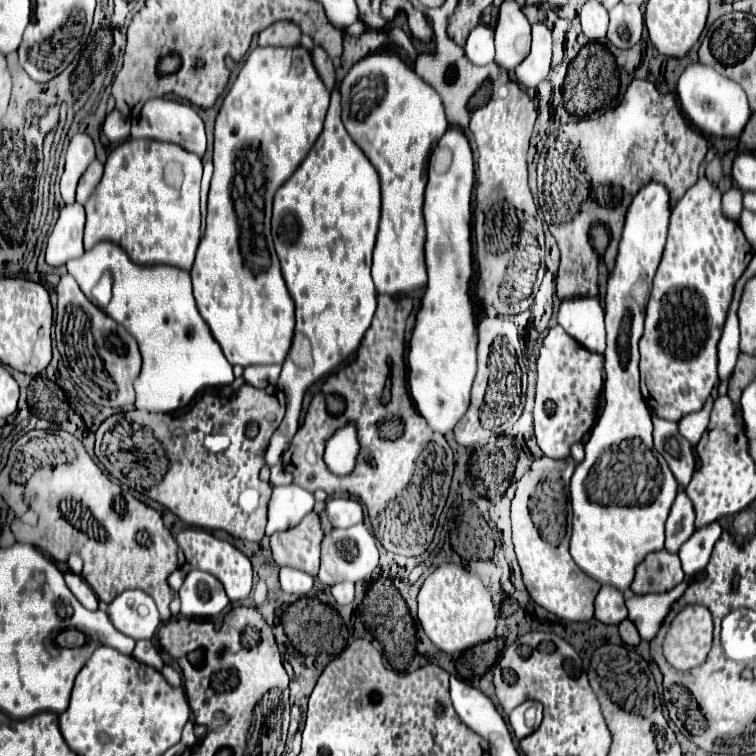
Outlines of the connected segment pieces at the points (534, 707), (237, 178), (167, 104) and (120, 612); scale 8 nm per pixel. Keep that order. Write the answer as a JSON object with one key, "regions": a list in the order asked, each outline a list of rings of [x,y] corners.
{"regions":[[[[525,701],[509,713],[509,723],[517,739],[527,737],[531,731],[539,727],[539,713],[541,713],[541,705],[537,701]]],[[[257,47],[245,61],[243,69],[239,71],[231,91],[225,95],[223,105],[219,109],[217,121],[215,121],[215,143],[213,143],[213,179],[211,179],[211,189],[209,189],[209,207],[207,207],[207,229],[205,235],[199,243],[197,255],[195,255],[195,263],[191,269],[191,277],[193,277],[193,297],[197,301],[197,309],[201,313],[201,317],[205,319],[205,323],[211,329],[213,339],[217,339],[217,343],[223,349],[223,355],[227,357],[227,361],[231,361],[233,365],[269,365],[269,363],[277,363],[281,365],[287,357],[287,351],[291,347],[291,337],[293,337],[293,327],[295,327],[295,307],[293,307],[293,299],[285,287],[283,275],[281,275],[281,267],[279,267],[279,259],[273,247],[273,235],[271,235],[271,207],[273,207],[273,195],[275,191],[293,175],[293,171],[301,165],[301,161],[307,157],[307,151],[313,147],[315,139],[319,137],[321,129],[323,129],[323,119],[329,107],[329,91],[323,85],[319,73],[315,71],[313,63],[311,63],[311,53],[303,47]]],[[[151,99],[143,105],[141,115],[133,121],[131,127],[131,137],[133,139],[159,139],[159,141],[169,141],[185,147],[191,153],[197,153],[203,157],[207,149],[207,137],[205,137],[205,125],[197,111],[191,105],[177,103],[177,101],[165,101],[165,99]]],[[[141,589],[123,591],[113,603],[99,605],[109,613],[113,625],[133,639],[151,639],[161,623],[151,595]]]]}

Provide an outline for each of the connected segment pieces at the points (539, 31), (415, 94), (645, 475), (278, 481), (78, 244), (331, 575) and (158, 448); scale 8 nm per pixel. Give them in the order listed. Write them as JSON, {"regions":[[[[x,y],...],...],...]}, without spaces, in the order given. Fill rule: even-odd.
{"regions":[[[[533,25],[533,45],[529,57],[515,69],[517,81],[525,87],[537,87],[551,69],[551,31],[547,25]]],[[[373,53],[367,57],[375,57],[373,61],[359,61],[353,71],[347,73],[347,77],[341,83],[343,95],[351,95],[351,87],[355,87],[355,79],[363,79],[363,75],[371,75],[371,71],[379,71],[384,80],[387,95],[383,95],[383,103],[377,103],[371,107],[371,111],[361,119],[361,115],[353,113],[353,103],[343,103],[343,123],[351,139],[361,147],[361,151],[367,155],[367,159],[373,163],[381,177],[381,223],[379,223],[379,235],[373,250],[373,283],[379,293],[397,295],[403,291],[419,289],[427,285],[427,271],[425,271],[425,255],[423,255],[423,243],[425,243],[425,221],[423,221],[423,191],[427,185],[427,161],[429,153],[433,149],[433,143],[447,131],[449,123],[445,119],[443,103],[435,89],[431,89],[421,77],[417,77],[415,71],[411,71],[395,53]]],[[[659,183],[641,187],[635,195],[623,237],[619,243],[619,255],[615,269],[609,275],[605,295],[605,327],[607,327],[607,349],[605,349],[605,409],[601,411],[591,437],[585,443],[585,459],[575,467],[571,477],[571,507],[573,507],[573,535],[571,555],[575,563],[595,581],[613,585],[619,591],[629,589],[635,567],[645,559],[647,553],[661,551],[665,543],[665,521],[677,495],[677,481],[663,459],[653,447],[653,421],[647,403],[639,391],[639,337],[643,335],[643,311],[647,307],[647,295],[651,293],[651,281],[659,267],[659,259],[667,241],[669,223],[669,191]]],[[[273,467],[271,468],[270,474],[270,484],[275,485],[285,485],[285,483],[292,483],[293,476],[290,472],[286,471],[284,468]]],[[[73,203],[61,209],[61,215],[47,241],[45,261],[49,265],[65,265],[69,259],[83,255],[83,205]]],[[[359,523],[349,529],[333,529],[329,535],[325,535],[321,543],[321,569],[319,579],[325,585],[335,585],[341,581],[357,583],[365,577],[369,577],[379,565],[379,549],[375,535],[365,527],[365,523]]],[[[243,383],[235,397],[205,393],[187,413],[175,417],[169,413],[139,409],[115,413],[97,429],[95,455],[117,481],[145,493],[153,501],[159,501],[183,523],[203,529],[223,529],[239,539],[261,541],[265,535],[271,485],[259,479],[259,471],[265,465],[267,443],[279,427],[283,415],[285,409],[275,395]],[[267,413],[275,413],[277,419],[267,421]],[[249,423],[259,425],[255,439],[245,437],[245,427]],[[175,429],[181,429],[183,435],[173,437],[171,433]],[[219,433],[231,439],[231,445],[223,453],[215,455],[217,461],[213,465],[213,483],[211,453],[203,451],[203,443],[206,436]]]]}

